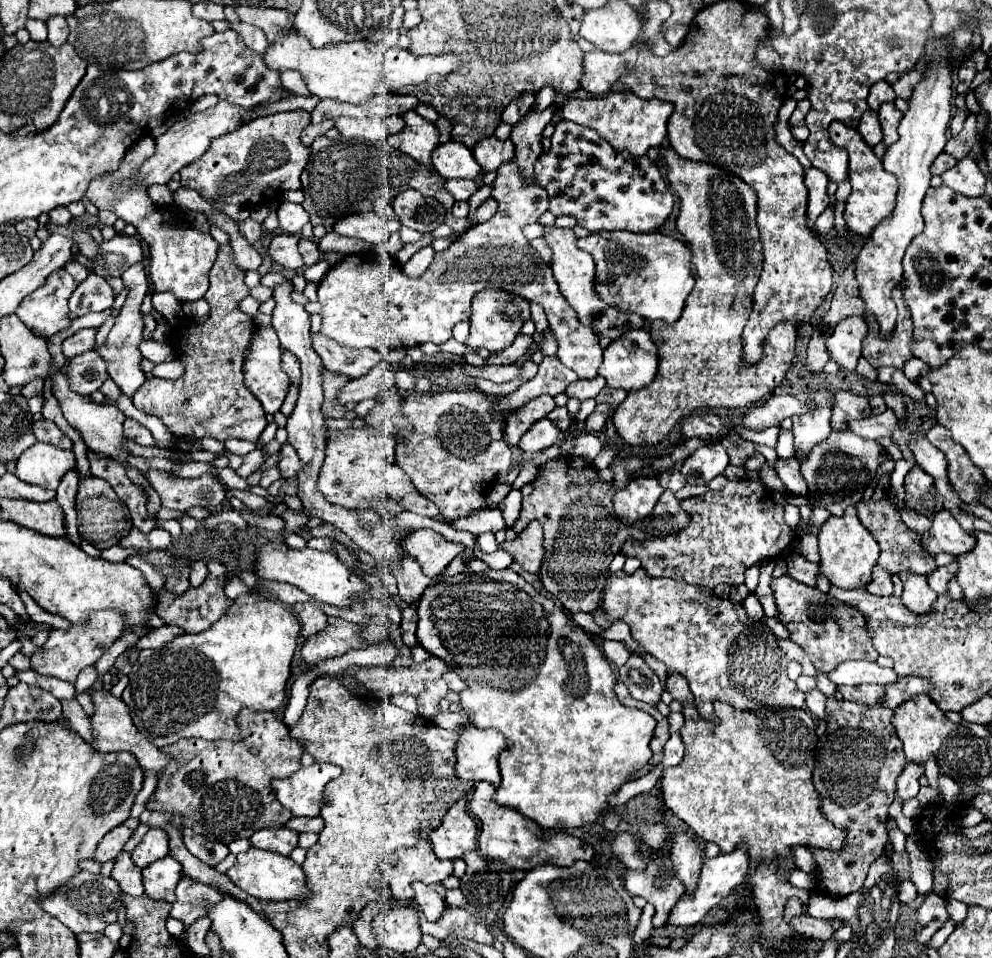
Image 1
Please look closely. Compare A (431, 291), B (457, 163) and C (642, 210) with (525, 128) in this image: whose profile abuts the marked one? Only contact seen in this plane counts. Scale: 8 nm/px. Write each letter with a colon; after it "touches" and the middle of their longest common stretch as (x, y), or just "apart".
A: touches (520, 175)
B: apart
C: touches (533, 166)

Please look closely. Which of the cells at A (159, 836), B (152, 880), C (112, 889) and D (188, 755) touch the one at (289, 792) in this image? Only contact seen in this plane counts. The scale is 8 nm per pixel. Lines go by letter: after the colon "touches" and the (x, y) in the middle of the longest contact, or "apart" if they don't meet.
A: apart
B: apart
C: apart
D: touches (275, 794)

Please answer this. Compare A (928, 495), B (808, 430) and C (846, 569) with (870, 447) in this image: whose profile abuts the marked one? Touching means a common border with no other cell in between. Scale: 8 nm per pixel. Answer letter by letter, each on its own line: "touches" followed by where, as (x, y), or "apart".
A: apart
B: touches (816, 445)
C: touches (843, 512)

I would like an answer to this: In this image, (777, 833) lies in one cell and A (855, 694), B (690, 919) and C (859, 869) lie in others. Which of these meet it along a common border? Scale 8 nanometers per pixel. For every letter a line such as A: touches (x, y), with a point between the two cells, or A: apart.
A: apart
B: touches (745, 851)
C: touches (821, 808)

